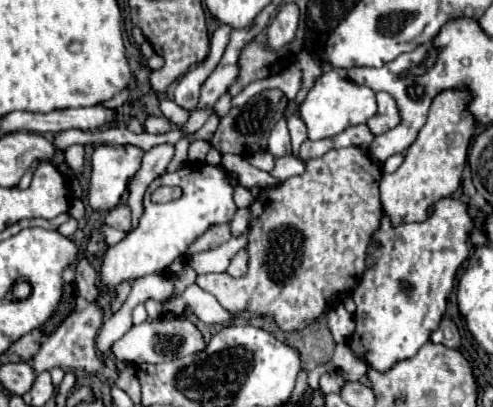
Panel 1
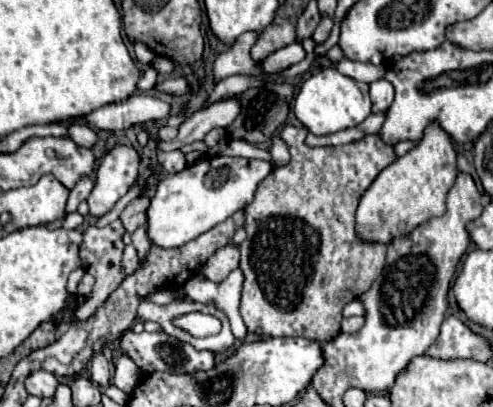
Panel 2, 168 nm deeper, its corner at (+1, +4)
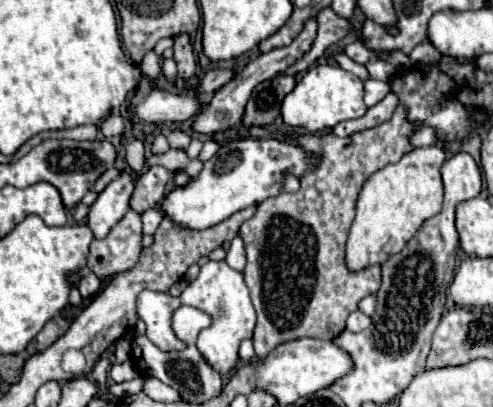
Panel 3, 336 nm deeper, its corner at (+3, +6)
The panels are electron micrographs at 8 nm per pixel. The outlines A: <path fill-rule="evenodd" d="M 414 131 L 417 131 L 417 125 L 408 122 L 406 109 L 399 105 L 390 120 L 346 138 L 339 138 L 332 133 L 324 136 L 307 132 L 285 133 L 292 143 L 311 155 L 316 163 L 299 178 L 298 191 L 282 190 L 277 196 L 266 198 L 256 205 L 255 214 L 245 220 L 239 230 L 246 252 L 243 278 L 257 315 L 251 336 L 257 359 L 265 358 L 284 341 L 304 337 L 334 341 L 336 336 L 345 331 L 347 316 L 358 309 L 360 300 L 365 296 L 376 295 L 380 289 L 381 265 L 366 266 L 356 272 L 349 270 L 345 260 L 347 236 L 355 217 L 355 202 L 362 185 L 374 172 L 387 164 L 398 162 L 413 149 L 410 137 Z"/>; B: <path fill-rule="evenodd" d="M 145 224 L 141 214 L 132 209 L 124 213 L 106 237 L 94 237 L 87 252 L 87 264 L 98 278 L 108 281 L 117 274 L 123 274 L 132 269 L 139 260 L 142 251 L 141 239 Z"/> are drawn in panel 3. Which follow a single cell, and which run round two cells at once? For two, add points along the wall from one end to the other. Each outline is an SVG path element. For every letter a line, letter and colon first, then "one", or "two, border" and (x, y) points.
A: one
B: one

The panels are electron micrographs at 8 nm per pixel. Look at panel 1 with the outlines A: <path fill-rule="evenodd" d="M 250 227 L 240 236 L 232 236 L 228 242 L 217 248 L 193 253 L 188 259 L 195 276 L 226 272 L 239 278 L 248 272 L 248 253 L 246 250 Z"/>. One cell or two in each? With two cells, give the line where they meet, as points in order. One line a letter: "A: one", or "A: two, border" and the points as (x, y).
A: two, border (245, 249), (239, 249), (230, 258), (226, 271)

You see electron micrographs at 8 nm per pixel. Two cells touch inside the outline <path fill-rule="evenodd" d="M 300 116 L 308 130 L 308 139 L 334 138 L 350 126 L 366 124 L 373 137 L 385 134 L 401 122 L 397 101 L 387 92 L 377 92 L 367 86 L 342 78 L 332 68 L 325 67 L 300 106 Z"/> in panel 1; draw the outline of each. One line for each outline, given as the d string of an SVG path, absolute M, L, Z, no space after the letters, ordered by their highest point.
M325 67L323 74L317 78L309 90L307 98L300 106L300 116L308 130L308 139L322 140L334 138L350 126L366 124L377 112L376 93L367 86L355 84L348 78L342 78L332 68Z
M382 91L377 92L376 102L378 105L377 112L366 123L373 137L385 134L401 122L397 101L391 94Z

